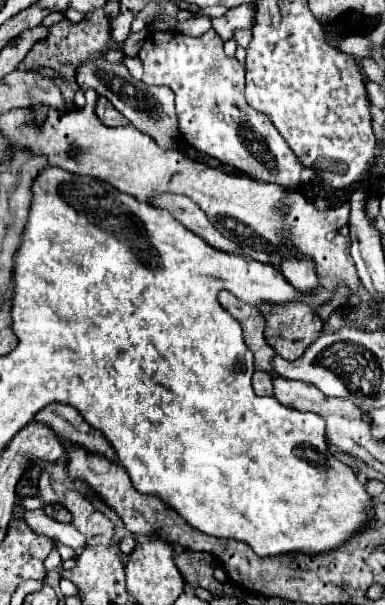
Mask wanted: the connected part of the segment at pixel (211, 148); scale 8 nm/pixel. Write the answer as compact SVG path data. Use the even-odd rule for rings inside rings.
M166 30L166 32L150 32L146 36L144 46L138 52L138 58L144 64L144 76L142 82L146 86L168 86L176 94L176 114L178 114L178 130L186 144L196 148L198 152L208 154L210 158L216 158L222 166L232 166L236 172L268 182L268 184L278 184L286 190L294 188L300 190L300 172L302 164L296 160L294 152L288 148L284 138L272 128L272 122L266 116L260 116L258 112L252 112L244 100L244 68L236 58L228 58L224 54L224 42L214 30L208 30L206 34L198 38L184 36L176 30Z

